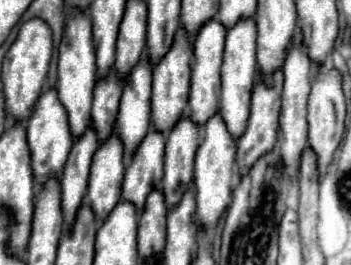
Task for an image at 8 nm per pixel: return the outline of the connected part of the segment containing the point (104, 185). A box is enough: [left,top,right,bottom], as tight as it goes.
[86,134,124,222]

